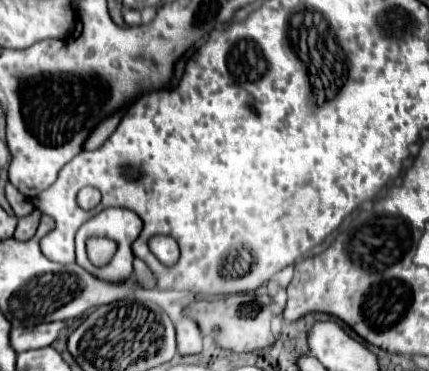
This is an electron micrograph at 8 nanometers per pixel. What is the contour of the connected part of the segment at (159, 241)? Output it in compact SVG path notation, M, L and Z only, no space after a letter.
M154 236L152 252L154 256L158 256L158 260L164 266L174 266L178 262L178 244L172 238L166 238L166 246L164 246L164 238L166 236Z

